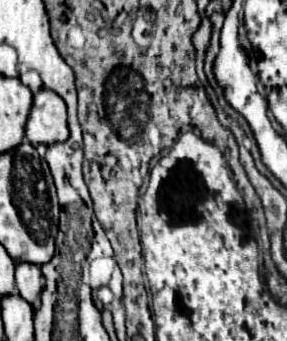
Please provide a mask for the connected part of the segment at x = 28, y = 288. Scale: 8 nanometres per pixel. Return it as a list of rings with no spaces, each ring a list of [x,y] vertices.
[[[18,262],[16,264],[16,286],[18,286],[18,292],[26,298],[26,302],[36,304],[42,292],[40,266],[30,264],[30,262]]]

